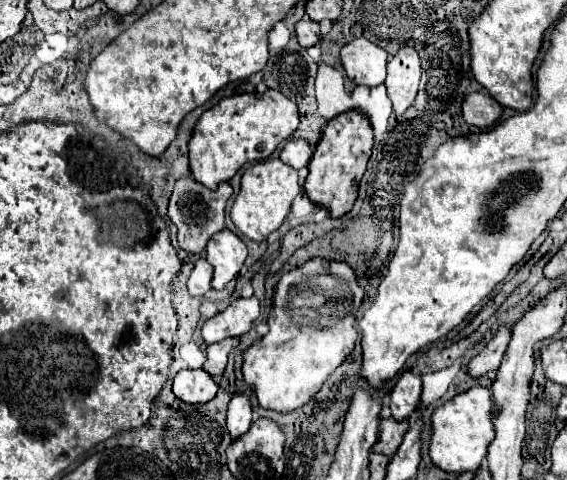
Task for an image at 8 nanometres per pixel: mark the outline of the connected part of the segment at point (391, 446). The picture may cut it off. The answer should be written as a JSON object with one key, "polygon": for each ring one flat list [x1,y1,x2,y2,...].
{"polygon":[[392,417,382,421,380,423,380,433,378,433,378,441,374,443,372,451,374,453,382,453,386,457,394,457,394,453,398,451,400,443,402,443,402,437,406,435,408,431,408,421,394,421]]}

